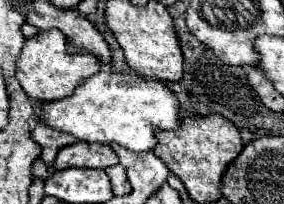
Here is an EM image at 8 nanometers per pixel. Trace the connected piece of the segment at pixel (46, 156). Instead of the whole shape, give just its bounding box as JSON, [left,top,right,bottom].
[33,123,77,167]

